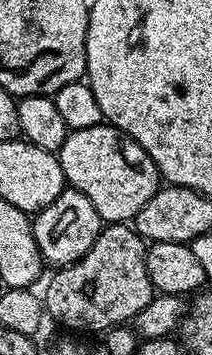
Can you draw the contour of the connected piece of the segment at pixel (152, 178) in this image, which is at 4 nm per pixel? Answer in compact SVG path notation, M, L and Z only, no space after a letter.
M103 123L96 127L88 127L87 129L75 129L67 132L61 149L56 154L62 173L66 177L66 184L69 188L80 191L92 203L92 207L96 207L96 211L102 216L103 222L106 223L130 223L133 222L135 215L140 211L140 207L144 207L144 203L148 203L148 199L152 199L152 195L157 193L160 188L160 174L157 167L152 163L152 159L144 151L144 147L140 147L140 143L136 143L127 133L122 133L114 125Z

